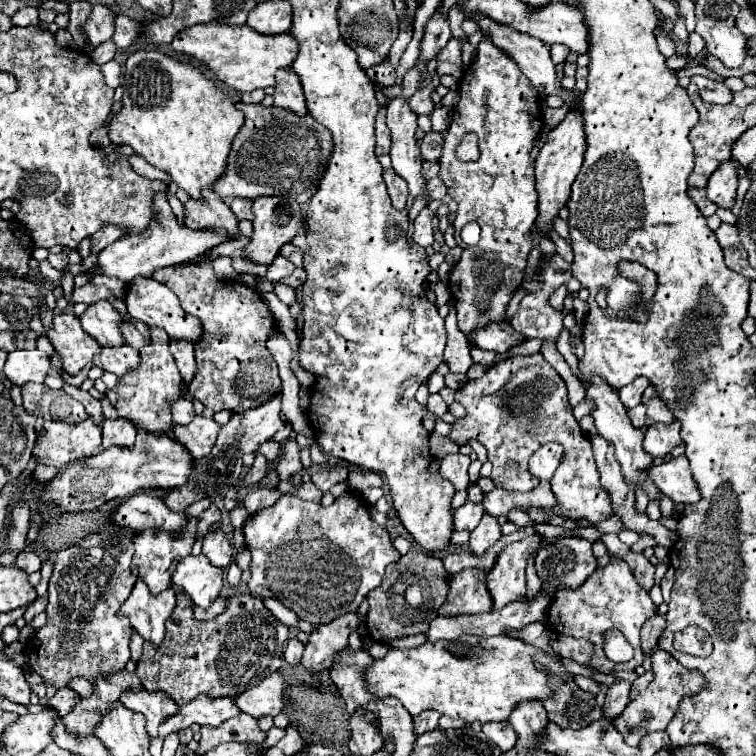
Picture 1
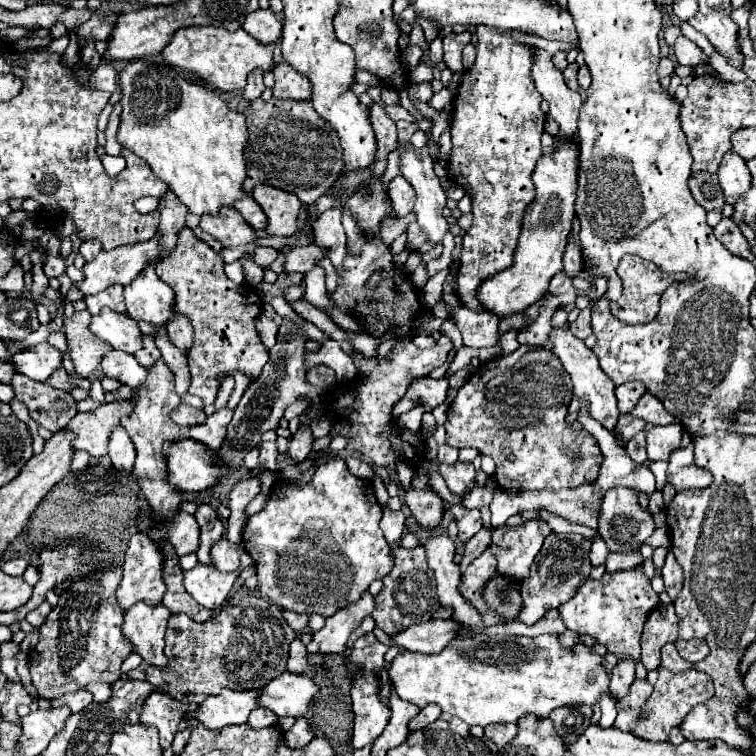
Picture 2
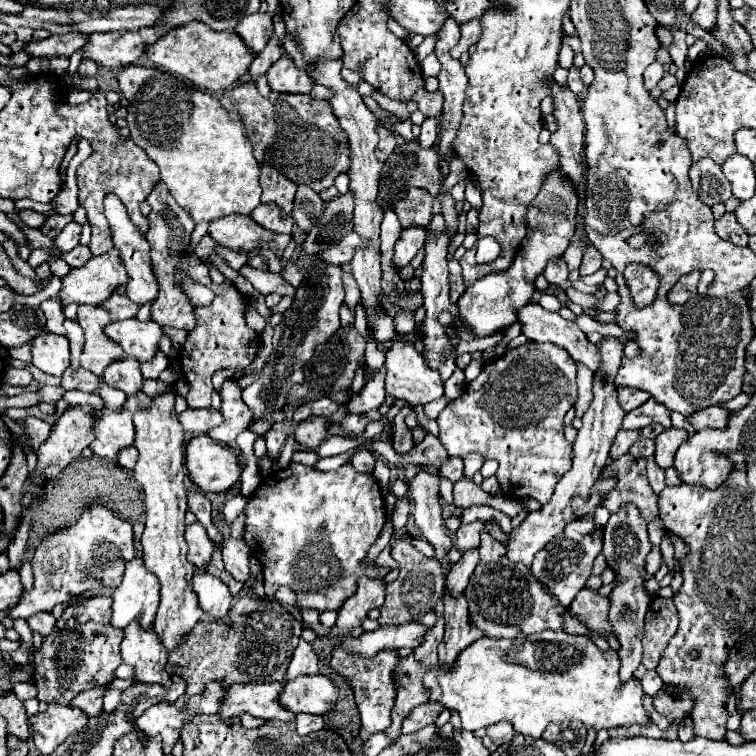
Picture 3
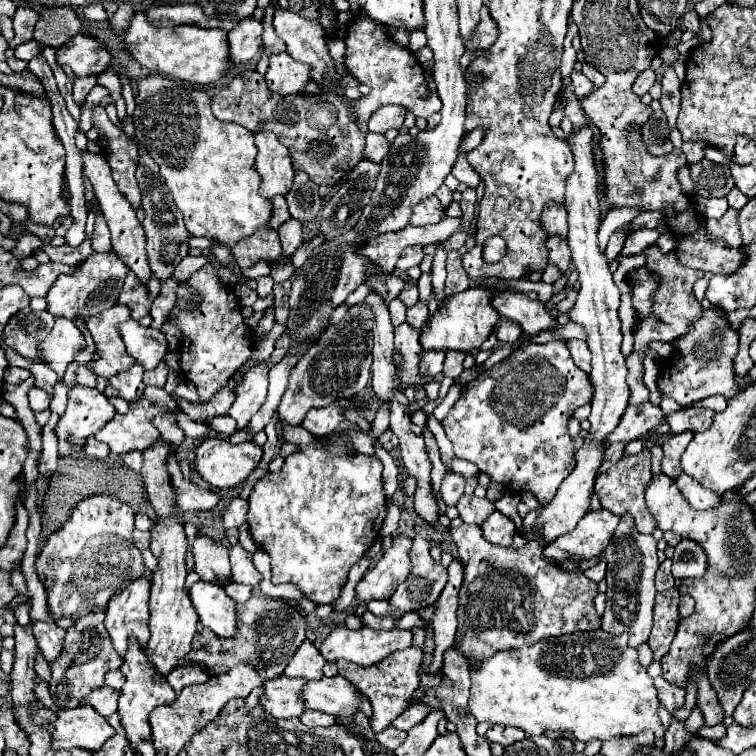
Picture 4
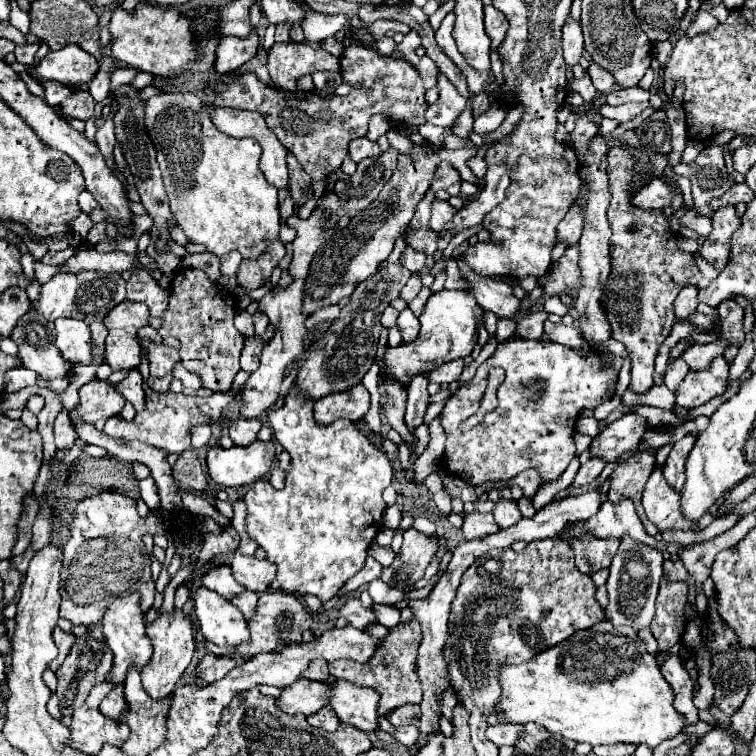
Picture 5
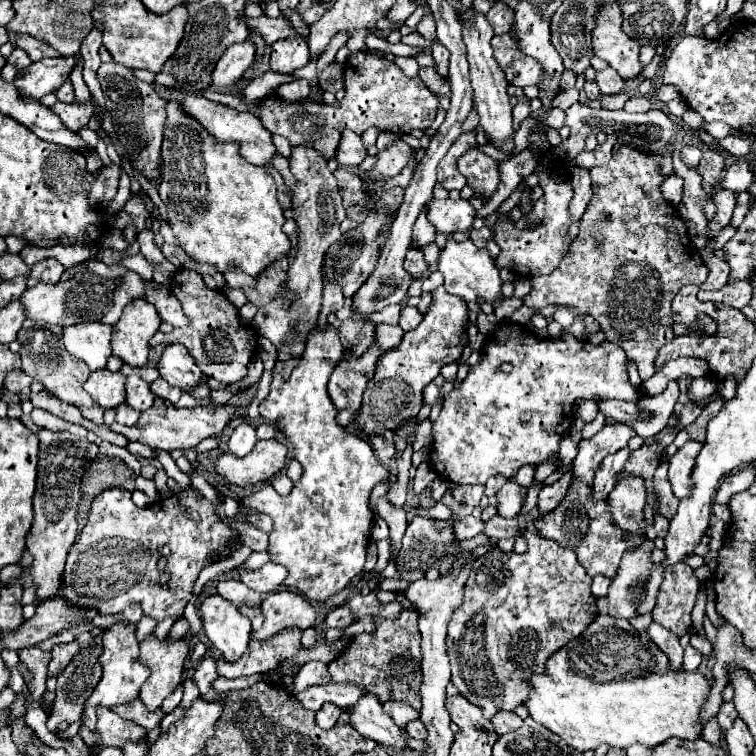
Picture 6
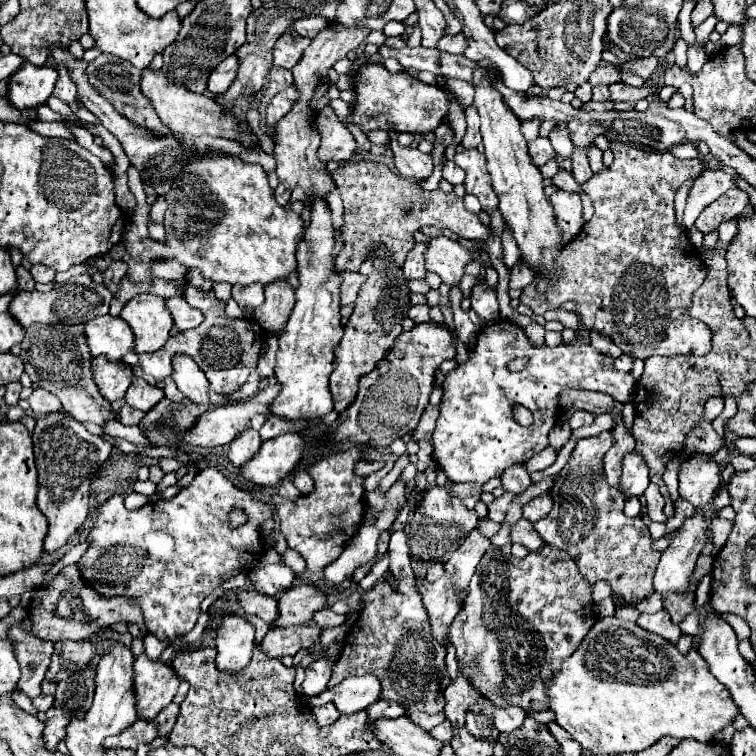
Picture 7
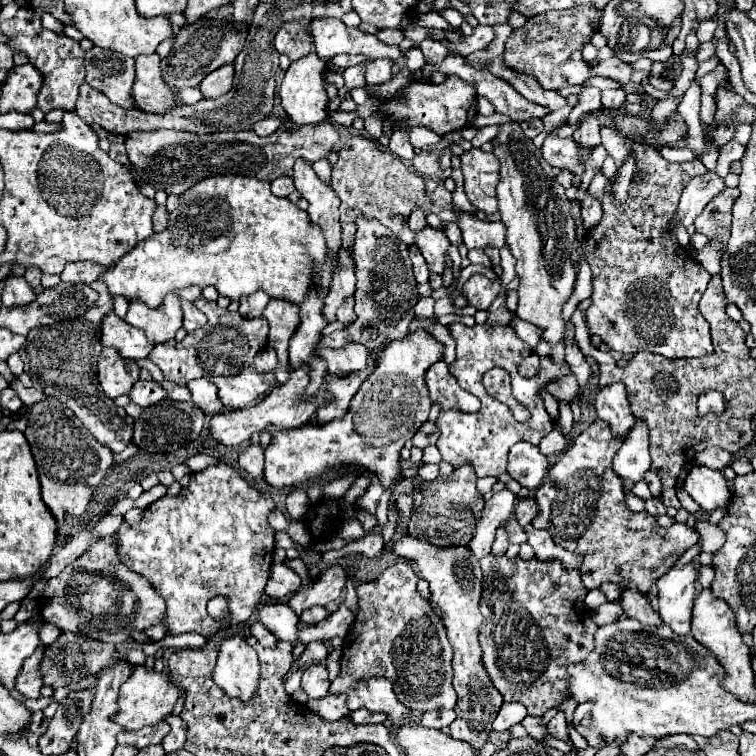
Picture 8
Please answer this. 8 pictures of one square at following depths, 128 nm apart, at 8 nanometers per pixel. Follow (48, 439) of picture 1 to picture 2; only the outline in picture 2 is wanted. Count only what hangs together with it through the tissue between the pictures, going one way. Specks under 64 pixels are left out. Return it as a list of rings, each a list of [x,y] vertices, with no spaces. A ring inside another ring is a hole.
[[[120,400],[112,404],[102,404],[92,412],[78,412],[74,420],[64,430],[74,432],[72,450],[86,450],[92,458],[106,456],[110,428],[120,424],[120,418],[130,414],[130,400]]]

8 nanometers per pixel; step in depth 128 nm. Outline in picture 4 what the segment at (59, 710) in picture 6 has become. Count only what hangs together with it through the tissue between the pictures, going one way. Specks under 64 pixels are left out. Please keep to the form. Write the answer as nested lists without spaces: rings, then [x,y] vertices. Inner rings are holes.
[[[94,610],[88,614],[76,616],[74,624],[66,630],[66,638],[64,638],[60,656],[50,664],[50,670],[52,670],[50,692],[52,692],[54,700],[80,702],[92,690],[102,688],[106,672],[118,670],[120,664],[122,664],[122,658],[118,656],[118,652],[114,652],[110,634],[104,626],[104,612]]]

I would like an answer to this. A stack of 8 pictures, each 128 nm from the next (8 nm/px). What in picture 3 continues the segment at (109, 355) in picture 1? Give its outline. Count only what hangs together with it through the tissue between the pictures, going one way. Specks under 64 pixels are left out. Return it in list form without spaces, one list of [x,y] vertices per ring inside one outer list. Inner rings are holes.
[[[122,358],[122,360],[114,360],[102,374],[102,380],[122,392],[126,392],[128,396],[134,392],[142,390],[144,378],[140,372],[140,362],[134,358]]]

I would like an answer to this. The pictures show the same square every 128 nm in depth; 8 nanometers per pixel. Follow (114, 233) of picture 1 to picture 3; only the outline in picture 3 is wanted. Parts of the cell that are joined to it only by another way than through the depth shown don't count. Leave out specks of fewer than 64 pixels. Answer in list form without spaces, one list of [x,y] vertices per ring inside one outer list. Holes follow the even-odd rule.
[[[78,244],[78,246],[76,246],[74,250],[70,250],[70,252],[58,252],[58,254],[60,254],[60,258],[66,260],[72,268],[84,266],[84,264],[92,258],[90,248],[88,248],[88,246],[82,246],[82,244]]]

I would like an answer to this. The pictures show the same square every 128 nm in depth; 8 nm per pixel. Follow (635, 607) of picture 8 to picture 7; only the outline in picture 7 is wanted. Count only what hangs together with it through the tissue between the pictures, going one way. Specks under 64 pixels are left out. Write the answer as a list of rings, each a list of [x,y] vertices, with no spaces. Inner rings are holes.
[[[660,610],[656,614],[640,614],[636,624],[648,632],[662,636],[670,644],[676,644],[680,638],[680,628],[670,620],[670,616],[666,616],[666,610]]]

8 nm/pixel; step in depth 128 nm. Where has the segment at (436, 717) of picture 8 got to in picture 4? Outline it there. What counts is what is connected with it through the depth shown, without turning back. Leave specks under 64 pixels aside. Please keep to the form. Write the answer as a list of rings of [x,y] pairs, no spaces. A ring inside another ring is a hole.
[[[390,726],[390,728],[386,728],[386,730],[382,730],[382,732],[376,734],[376,742],[380,746],[388,748],[388,750],[396,750],[402,744],[404,738],[406,738],[406,734],[404,732],[398,732],[394,726]]]

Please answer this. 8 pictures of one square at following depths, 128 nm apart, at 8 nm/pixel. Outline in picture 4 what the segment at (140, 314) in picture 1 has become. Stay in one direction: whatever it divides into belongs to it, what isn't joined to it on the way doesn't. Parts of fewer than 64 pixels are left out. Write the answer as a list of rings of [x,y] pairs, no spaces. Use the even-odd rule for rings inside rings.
[[[84,152],[84,174],[88,176],[88,180],[94,186],[94,196],[100,204],[100,210],[108,222],[108,228],[112,232],[112,250],[118,254],[118,258],[136,274],[140,284],[148,284],[152,272],[148,266],[148,258],[146,258],[146,236],[144,236],[144,228],[136,218],[136,212],[130,208],[130,204],[126,202],[126,198],[118,192],[110,170],[106,168],[106,160],[102,160],[102,156],[92,154],[92,152]]]

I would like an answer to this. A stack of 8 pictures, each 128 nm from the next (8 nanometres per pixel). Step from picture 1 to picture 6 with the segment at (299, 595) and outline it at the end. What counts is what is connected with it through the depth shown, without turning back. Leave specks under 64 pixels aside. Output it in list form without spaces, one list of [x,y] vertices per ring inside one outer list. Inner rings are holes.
[[[314,330],[308,336],[302,360],[290,378],[282,380],[278,372],[286,356],[288,352],[282,348],[270,394],[262,400],[260,414],[292,442],[294,458],[302,464],[302,478],[294,482],[288,496],[280,496],[270,484],[264,484],[258,492],[244,498],[244,506],[272,518],[268,554],[272,562],[288,570],[284,586],[296,588],[308,600],[322,602],[344,590],[346,584],[362,572],[374,520],[370,492],[376,484],[390,482],[390,472],[364,438],[352,436],[336,424],[338,410],[326,392],[326,380],[342,356],[336,330]]]

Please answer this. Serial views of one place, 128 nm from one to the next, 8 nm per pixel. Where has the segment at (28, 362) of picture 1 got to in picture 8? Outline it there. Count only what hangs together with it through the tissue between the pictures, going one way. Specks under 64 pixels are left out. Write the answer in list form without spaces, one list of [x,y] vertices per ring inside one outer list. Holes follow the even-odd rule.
[[[108,312],[100,324],[100,342],[102,346],[112,346],[120,356],[136,360],[150,354],[150,344],[142,330],[130,326],[126,320],[118,318],[114,312]]]

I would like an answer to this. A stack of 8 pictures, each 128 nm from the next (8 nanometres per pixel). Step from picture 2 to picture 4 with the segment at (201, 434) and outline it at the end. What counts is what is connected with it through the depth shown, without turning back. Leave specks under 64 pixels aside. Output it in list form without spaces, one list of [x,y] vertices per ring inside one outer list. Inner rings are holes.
[[[260,362],[256,368],[248,370],[238,382],[236,382],[236,400],[232,408],[228,410],[228,416],[236,420],[236,428],[246,428],[250,418],[258,412],[262,402],[266,400],[268,390],[268,370],[264,362]]]

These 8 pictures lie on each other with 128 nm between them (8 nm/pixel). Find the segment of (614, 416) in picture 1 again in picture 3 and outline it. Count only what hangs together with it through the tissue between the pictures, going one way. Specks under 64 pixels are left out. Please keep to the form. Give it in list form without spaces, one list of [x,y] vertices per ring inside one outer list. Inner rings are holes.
[[[526,304],[518,312],[522,322],[522,332],[534,342],[550,342],[564,348],[576,364],[584,364],[592,372],[600,368],[600,350],[590,344],[586,334],[576,326],[576,322],[564,320],[556,312],[548,312],[542,306]]]

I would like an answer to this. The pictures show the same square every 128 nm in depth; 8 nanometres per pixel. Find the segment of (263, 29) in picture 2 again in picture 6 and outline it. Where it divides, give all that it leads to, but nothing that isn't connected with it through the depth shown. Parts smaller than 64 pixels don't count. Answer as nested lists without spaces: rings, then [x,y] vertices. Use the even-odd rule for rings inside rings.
[[[250,40],[232,44],[224,50],[224,54],[220,56],[214,72],[212,72],[212,80],[216,86],[232,86],[238,82],[238,78],[244,74],[244,70],[252,64],[256,56],[256,48]]]

